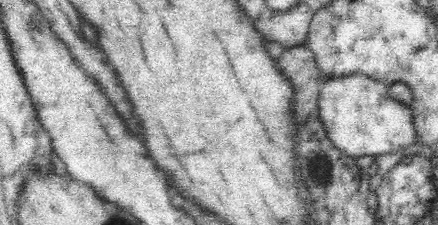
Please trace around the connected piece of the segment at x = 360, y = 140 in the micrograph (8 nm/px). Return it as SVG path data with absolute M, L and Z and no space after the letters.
M350 73L343 77L330 77L320 85L318 101L319 119L327 132L330 142L349 157L359 158L363 155L383 155L393 153L403 147L417 143L418 137L413 127L413 106L395 101L388 92L388 87L380 81L373 81L363 73Z

